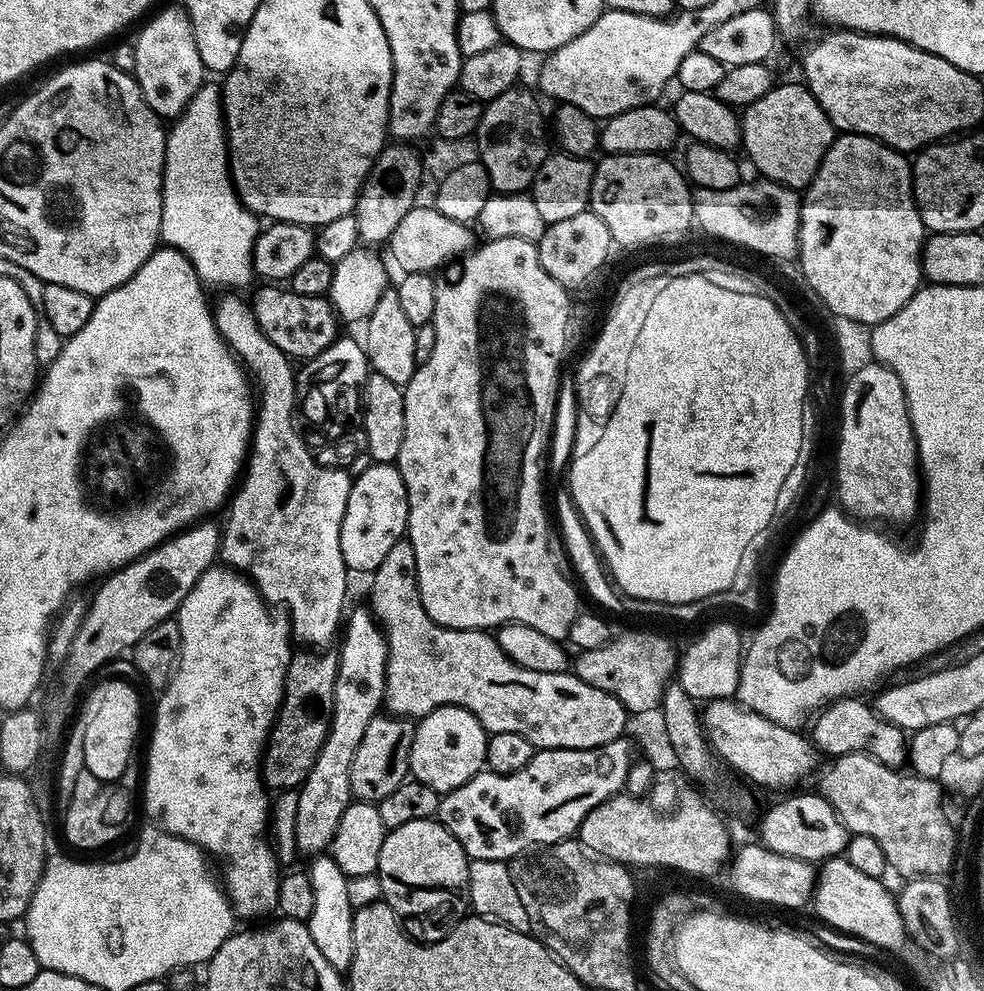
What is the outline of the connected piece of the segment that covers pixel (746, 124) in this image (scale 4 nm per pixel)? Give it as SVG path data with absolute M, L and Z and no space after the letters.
M777 83L770 94L762 94L758 102L743 109L740 121L742 151L752 159L753 166L760 171L759 175L793 190L811 184L837 135L830 118L803 83Z

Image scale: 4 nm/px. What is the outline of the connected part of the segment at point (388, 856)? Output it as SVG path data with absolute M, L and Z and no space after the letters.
M439 819L419 820L418 822L406 822L406 826L398 826L391 829L385 835L382 842L382 854L378 854L378 866L376 872L382 882L382 899L384 903L395 910L400 917L404 931L408 937L419 944L433 944L454 926L469 915L468 902L468 855L464 853L464 847L446 830Z

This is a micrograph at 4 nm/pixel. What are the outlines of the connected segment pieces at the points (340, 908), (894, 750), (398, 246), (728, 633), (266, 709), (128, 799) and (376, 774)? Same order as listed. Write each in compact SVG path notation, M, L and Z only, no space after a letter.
M328 854L315 857L309 864L312 865L307 865L306 871L310 886L314 886L314 910L310 910L310 918L306 922L310 938L314 938L314 946L318 946L318 951L324 955L326 962L330 962L330 966L334 966L337 972L344 974L354 958L354 909L346 890L348 877L340 869L338 862L334 862Z
M842 696L819 709L818 715L811 721L810 731L810 739L817 753L824 755L825 752L828 758L835 758L851 752L865 752L886 766L900 768L908 758L906 732L880 716L868 700L860 699L864 698Z
M414 207L402 222L394 229L394 234L386 245L387 251L392 251L392 260L405 272L431 272L443 269L444 265L451 264L457 258L463 257L472 251L477 243L477 233L467 223L448 218L433 207Z
M712 624L678 660L678 682L686 694L697 702L726 700L735 697L740 681L740 666L746 651L745 641L732 624Z
M213 566L208 568L202 574L202 578L198 578L198 582L194 582L194 590L190 590L190 594L186 594L186 598L180 603L180 611L177 612L174 617L174 619L178 622L178 630L180 631L180 658L176 661L176 670L173 672L171 680L169 680L168 685L165 686L159 693L160 701L156 704L156 721L152 724L152 741L148 744L148 773L144 776L144 808L148 811L149 818L152 819L149 821L151 821L155 827L165 828L167 832L174 834L178 838L189 840L190 843L203 848L209 857L215 858L215 856L217 856L217 858L224 863L224 876L222 872L222 884L228 893L229 900L232 901L232 910L237 917L264 916L268 911L273 911L273 909L276 908L276 903L278 902L278 886L280 885L280 878L282 875L281 865L276 859L276 853L268 837L270 832L270 792L269 789L265 788L264 780L260 776L260 762L264 758L264 748L268 745L268 736L272 732L272 724L276 720L276 715L280 713L280 704L284 700L284 679L286 678L286 670L292 661L294 640L290 635L290 625L287 619L285 619L283 615L271 616L268 611L270 611L269 605L266 603L264 597L261 596L260 591L256 589L256 585L253 584L252 581L244 575L244 573L238 572L234 568L227 566Z
M83 772L78 774L74 782L74 794L70 794L70 802L63 809L64 811L64 836L76 848L103 849L105 844L114 842L118 837L129 831L128 823L132 820L132 796L124 788L119 788L119 783L94 778L94 774Z
M377 714L366 726L354 762L350 762L350 790L360 802L379 802L409 779L410 746L414 742L416 724L411 719L391 714Z

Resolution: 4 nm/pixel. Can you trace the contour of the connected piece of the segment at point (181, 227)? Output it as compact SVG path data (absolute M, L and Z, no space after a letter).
M206 82L194 94L194 98L190 98L190 102L186 106L186 110L180 116L175 117L173 128L169 127L166 132L164 141L164 197L162 198L162 222L160 223L160 238L167 247L178 250L188 261L192 263L196 271L196 279L205 286L220 288L219 290L244 290L251 280L254 280L252 271L252 247L262 231L261 221L256 213L245 208L241 202L240 196L236 192L236 186L232 183L232 173L230 171L230 157L228 155L228 138L224 130L224 102L222 99L222 88L219 83L212 84Z

